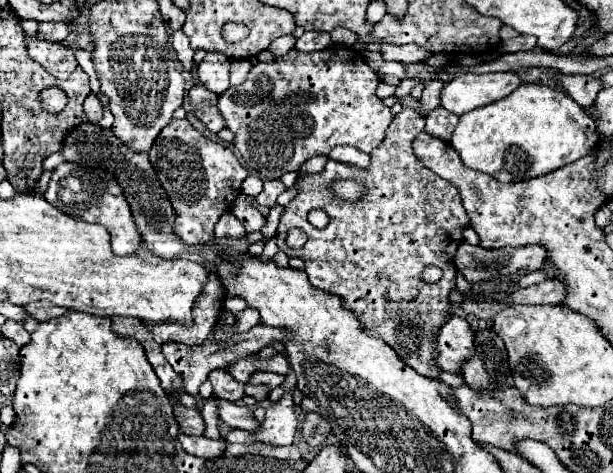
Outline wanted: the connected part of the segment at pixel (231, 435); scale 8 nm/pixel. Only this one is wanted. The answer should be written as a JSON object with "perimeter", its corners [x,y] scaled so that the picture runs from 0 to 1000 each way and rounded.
{"perimeter":[[[458,841],[455,850],[436,863],[432,892],[419,913],[380,907],[367,922],[367,930],[375,939],[400,939],[400,943],[409,943],[413,934],[429,934],[439,943],[475,943],[481,909],[485,909],[485,879],[478,867],[478,850]]]}

